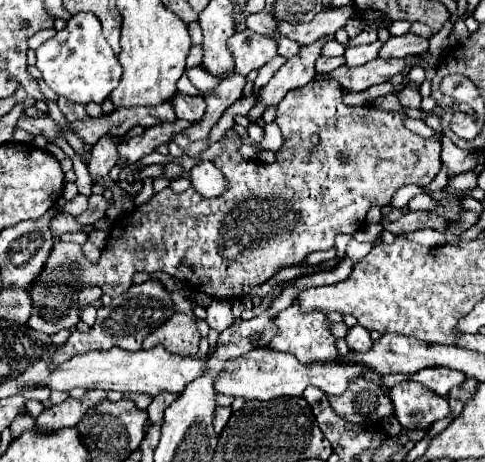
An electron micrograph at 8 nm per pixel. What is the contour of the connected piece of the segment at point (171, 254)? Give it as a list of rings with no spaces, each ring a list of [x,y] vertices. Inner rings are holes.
[[[334,79],[316,81],[286,93],[286,97],[278,103],[276,123],[280,125],[282,135],[286,135],[286,145],[276,153],[274,163],[266,165],[262,161],[244,159],[238,151],[242,145],[240,135],[234,129],[228,129],[222,137],[224,151],[214,161],[214,165],[226,177],[226,193],[222,193],[222,197],[206,199],[198,195],[194,187],[182,193],[174,193],[170,187],[166,187],[146,205],[136,207],[114,221],[108,243],[102,249],[102,257],[96,265],[90,265],[80,245],[56,241],[44,271],[30,289],[34,307],[40,309],[46,321],[56,321],[66,315],[70,301],[76,297],[76,289],[98,285],[106,295],[118,297],[132,285],[132,275],[136,271],[170,273],[210,297],[244,297],[252,287],[268,281],[282,267],[300,265],[304,263],[306,255],[334,247],[338,233],[354,233],[364,223],[368,209],[374,205],[390,205],[392,195],[402,185],[414,183],[418,187],[428,187],[442,169],[442,145],[438,145],[436,139],[424,139],[408,131],[402,123],[402,113],[398,111],[384,113],[372,105],[344,105],[342,89]],[[314,133],[320,137],[320,145],[310,151],[310,137]]]

